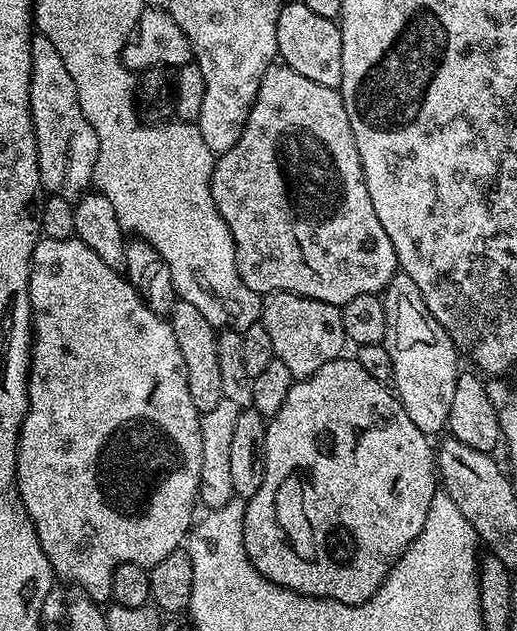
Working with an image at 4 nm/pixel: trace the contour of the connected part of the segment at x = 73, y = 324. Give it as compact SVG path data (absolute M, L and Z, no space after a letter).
M38 238L35 249L33 250L33 264L29 274L29 304L33 321L31 324L31 354L29 357L29 412L21 423L21 435L17 439L17 488L21 494L23 505L35 525L35 533L39 537L39 545L43 553L47 553L47 561L53 566L54 576L58 580L66 579L69 583L77 586L76 590L85 595L94 603L104 604L104 599L108 600L111 596L111 577L115 569L124 563L139 565L140 567L152 568L157 562L163 561L173 550L180 548L186 542L187 536L194 526L193 503L198 502L197 490L199 489L199 473L203 470L203 433L201 432L201 416L195 409L195 401L191 401L191 392L187 389L187 369L183 365L183 353L179 353L179 345L175 341L173 326L169 324L168 318L154 313L141 297L141 292L137 290L132 282L125 280L126 276L122 272L111 269L111 265L106 265L101 258L97 256L92 249L87 249L83 241L79 238L72 239L46 239Z

